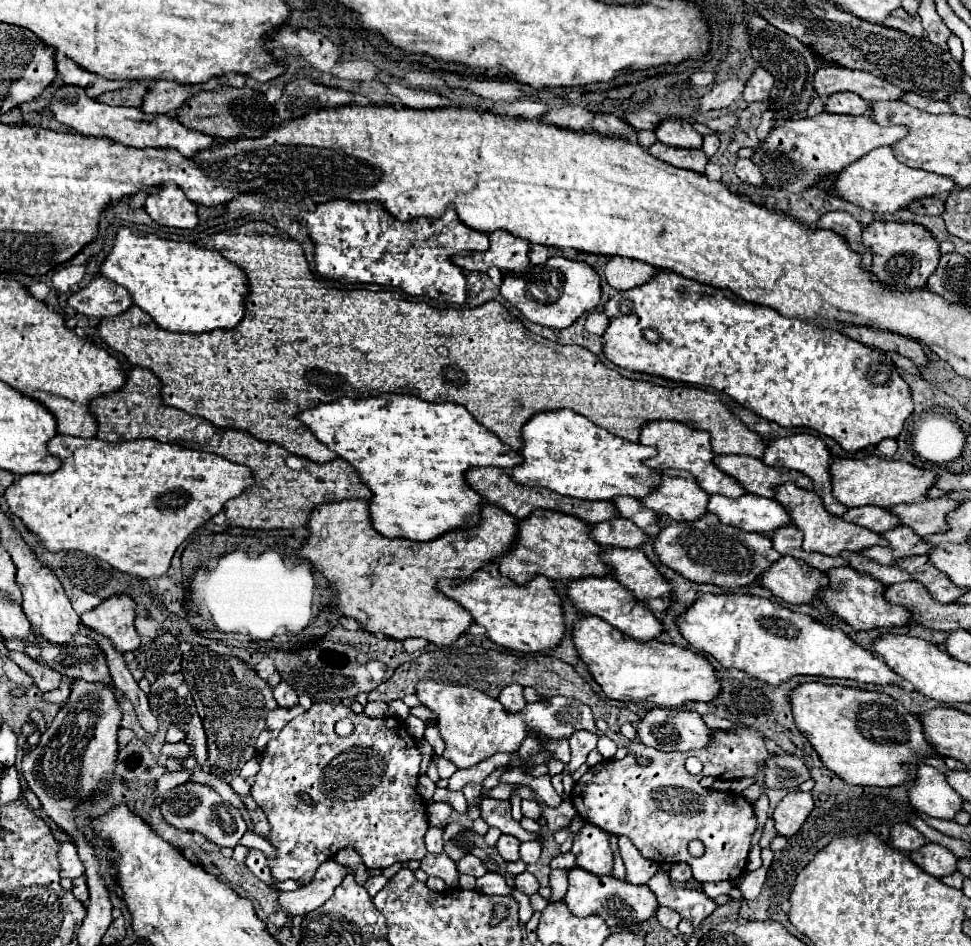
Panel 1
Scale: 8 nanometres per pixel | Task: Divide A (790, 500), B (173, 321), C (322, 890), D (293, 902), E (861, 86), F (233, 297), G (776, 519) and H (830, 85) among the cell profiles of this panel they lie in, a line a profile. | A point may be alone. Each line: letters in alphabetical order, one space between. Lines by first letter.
A
B F
C D
E H
G

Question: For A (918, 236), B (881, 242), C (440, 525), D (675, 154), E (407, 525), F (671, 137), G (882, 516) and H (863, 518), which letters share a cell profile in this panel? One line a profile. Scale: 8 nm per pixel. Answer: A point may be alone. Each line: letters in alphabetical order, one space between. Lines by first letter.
A B
C E
D
F
G H

